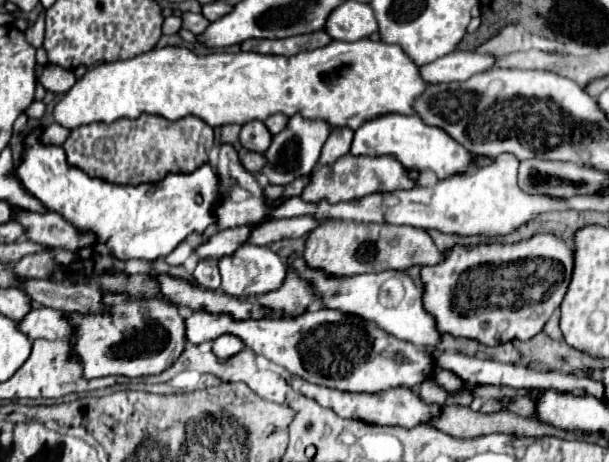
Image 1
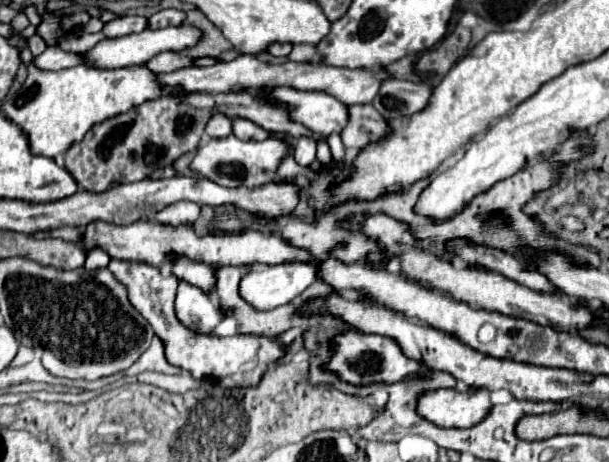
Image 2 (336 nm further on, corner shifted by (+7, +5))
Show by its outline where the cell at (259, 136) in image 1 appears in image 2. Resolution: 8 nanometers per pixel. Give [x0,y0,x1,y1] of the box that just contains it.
[205,113,233,139]

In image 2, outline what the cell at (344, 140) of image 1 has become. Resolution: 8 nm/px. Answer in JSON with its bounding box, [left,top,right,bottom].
[293,137,317,167]

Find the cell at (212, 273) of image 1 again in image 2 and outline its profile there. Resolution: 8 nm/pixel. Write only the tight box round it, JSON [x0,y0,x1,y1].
[175,281,225,333]

